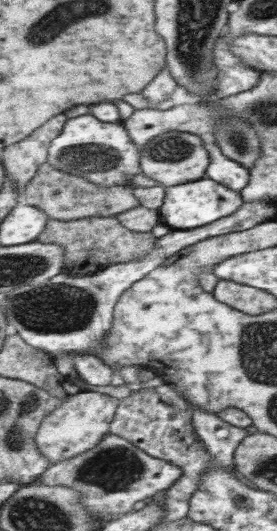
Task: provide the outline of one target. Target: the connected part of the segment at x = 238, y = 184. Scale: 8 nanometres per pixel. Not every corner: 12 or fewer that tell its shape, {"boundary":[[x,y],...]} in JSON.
{"boundary":[[202,137],[211,156],[207,176],[238,193],[250,169],[225,156],[215,139]]}

